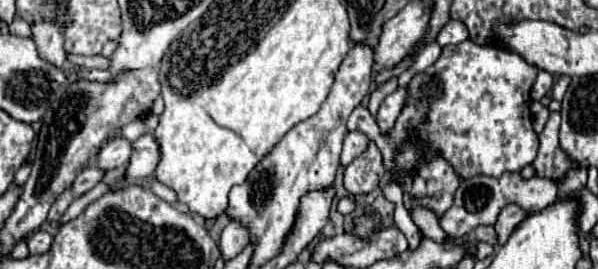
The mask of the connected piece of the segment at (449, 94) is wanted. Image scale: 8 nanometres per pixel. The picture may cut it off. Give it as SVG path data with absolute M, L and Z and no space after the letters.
M468 40L456 48L444 48L428 74L440 78L442 96L430 100L428 120L416 136L440 150L456 174L462 178L476 174L498 178L502 172L518 172L534 162L538 134L532 128L530 88L538 74L536 66L502 46L482 46Z

